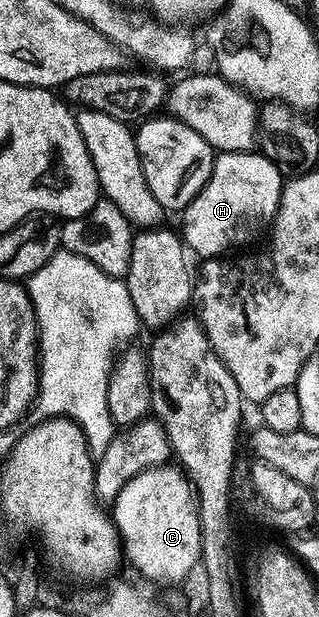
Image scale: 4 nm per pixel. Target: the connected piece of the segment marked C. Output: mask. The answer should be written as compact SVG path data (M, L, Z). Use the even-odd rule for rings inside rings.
M160 467L147 469L128 480L124 489L116 495L113 502L113 520L119 530L122 552L131 560L131 565L143 577L151 581L182 582L189 575L189 569L201 560L203 551L203 532L199 530L199 510L193 486L178 468Z

